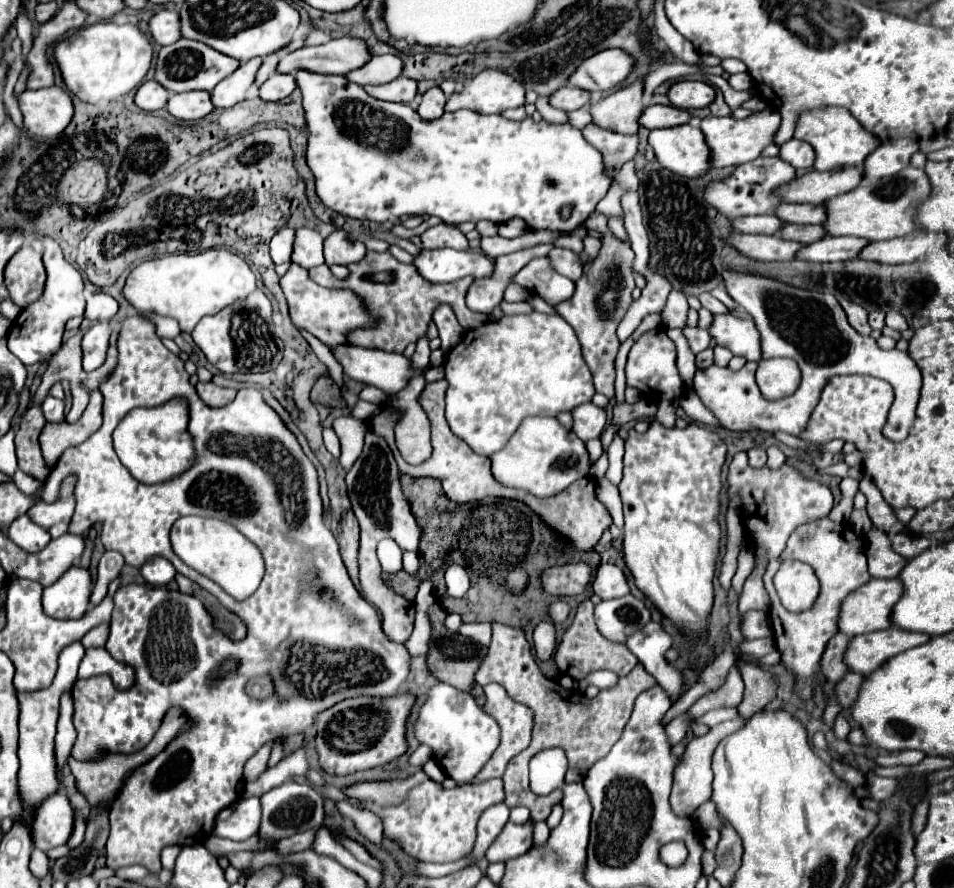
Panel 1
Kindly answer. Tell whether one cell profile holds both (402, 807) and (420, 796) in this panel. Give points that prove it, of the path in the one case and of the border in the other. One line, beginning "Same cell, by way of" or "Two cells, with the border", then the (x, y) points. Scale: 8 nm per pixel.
Same cell, by way of (411, 799)

